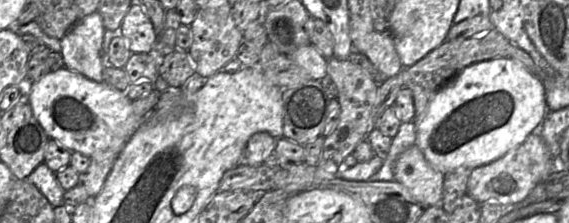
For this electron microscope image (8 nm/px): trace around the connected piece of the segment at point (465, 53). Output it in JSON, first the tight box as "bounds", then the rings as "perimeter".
{"bounds":[403,28,512,119],"perimeter":[[[491,28],[481,35],[474,35],[464,40],[444,41],[412,66],[403,68],[404,87],[411,90],[414,100],[414,119],[417,119],[426,110],[437,91],[465,67],[493,58],[510,57],[510,44],[512,42],[499,31]]]}

